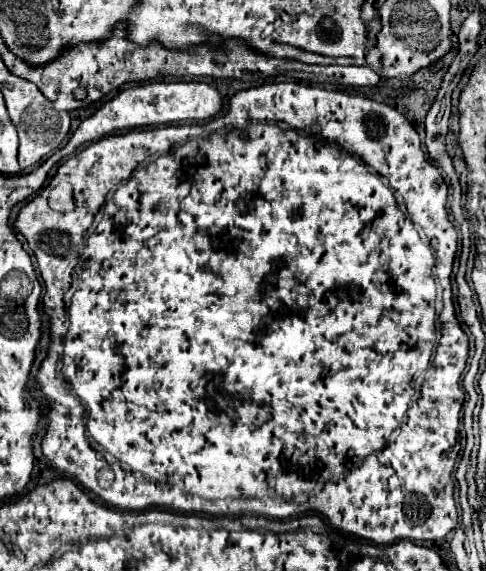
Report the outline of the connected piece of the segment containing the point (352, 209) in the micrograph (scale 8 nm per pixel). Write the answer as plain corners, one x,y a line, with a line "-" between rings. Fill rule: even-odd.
292,82
264,84
260,88
238,92
230,100
228,114
206,124
163,126
151,130
132,130
128,134
112,134
72,154
58,168
52,184
48,184
48,188
40,190
30,202
22,206
16,220
16,228
28,240
46,286
42,309
50,316
51,332
59,332
65,328
62,325
68,324
64,320
67,308
64,294
68,292
68,278
72,278
72,270
78,266
80,250
84,248
84,266
78,276
78,290
72,296
72,306
68,308
70,330
66,330
68,336
64,344
62,374
70,382
72,392
78,396
78,400
84,402
88,430
84,430
83,408
76,398
72,398
72,394
66,394
66,391
62,394
62,388
58,386
52,394
52,400
57,416
62,416
62,420
52,416
48,422
48,432
42,442
46,460
56,470
76,476
88,490
96,492
118,510
142,512
148,508
172,508
176,512
188,514
230,516
230,506
226,506
226,500
237,502
240,498
252,498
252,512
256,514
290,518
314,510
322,514
334,528
356,534
380,546
398,540
442,540
458,524
453,496
453,472
458,454
452,446
458,440
460,410
465,397
464,390
460,388
460,376
470,354
468,336
456,320
452,302
450,272
456,256
458,234
448,218
446,200
448,186
444,184
444,178
422,152
418,132
400,112
370,98
-
58,184
70,186
70,196
66,196
66,190
60,190
-
108,190
116,192
104,204
102,220
84,246
84,234
88,234
88,226
92,226
92,220
100,210
100,202
104,202
104,198
108,196
-
88,432
106,452
110,452
122,464
116,466
116,462
112,462
110,470
114,474
114,482
108,488
98,486
98,474
100,470
108,468
108,458
100,454
100,446
92,442
92,436
-
312,500
320,502
322,506
312,506

